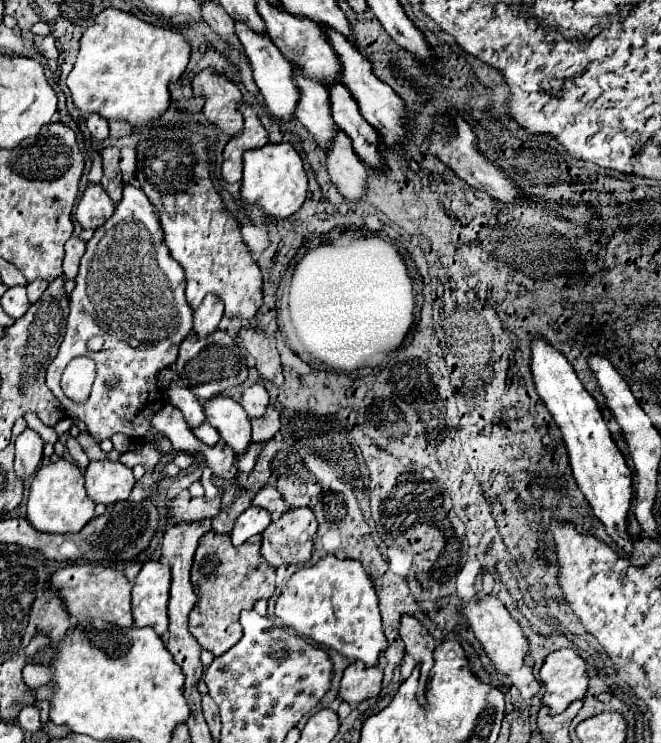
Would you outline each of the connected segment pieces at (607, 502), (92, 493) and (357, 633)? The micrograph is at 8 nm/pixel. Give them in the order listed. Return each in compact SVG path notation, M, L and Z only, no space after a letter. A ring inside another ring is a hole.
M532 340L530 346L534 384L562 432L564 444L570 454L574 480L582 490L584 498L588 500L588 504L592 506L592 512L604 524L608 536L612 536L612 540L626 554L632 554L634 542L628 534L628 510L634 498L632 472L624 462L624 456L618 452L596 400L584 390L570 362L556 348L546 344L546 340Z
M90 462L86 472L86 492L96 504L116 504L128 498L136 484L136 478L128 466L122 462Z
M328 554L314 566L296 570L286 582L274 614L298 636L312 638L318 646L332 648L350 662L362 660L366 666L374 666L388 644L382 632L372 580L356 560L340 560Z

